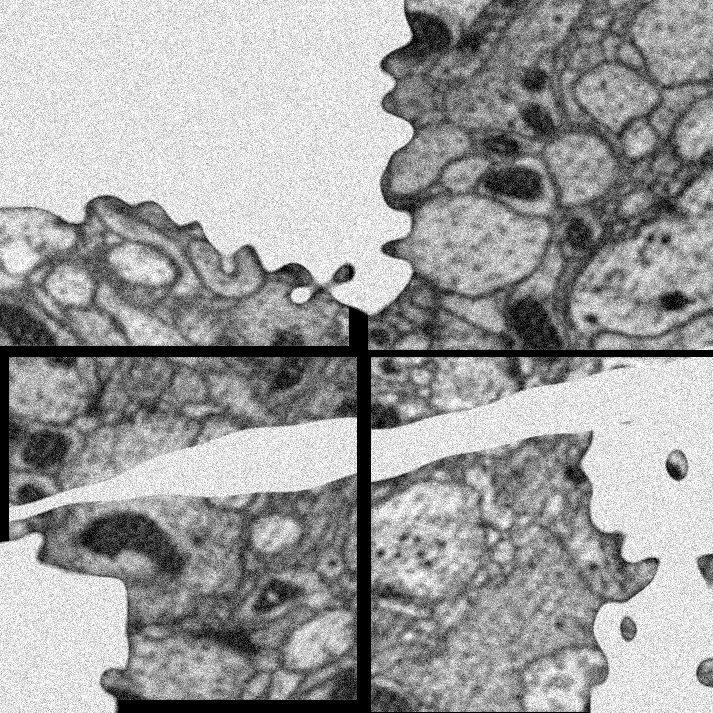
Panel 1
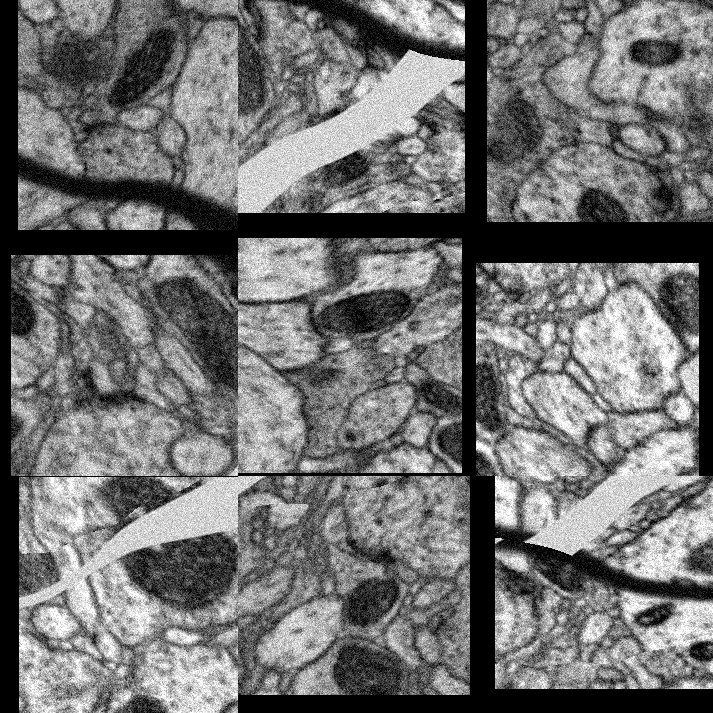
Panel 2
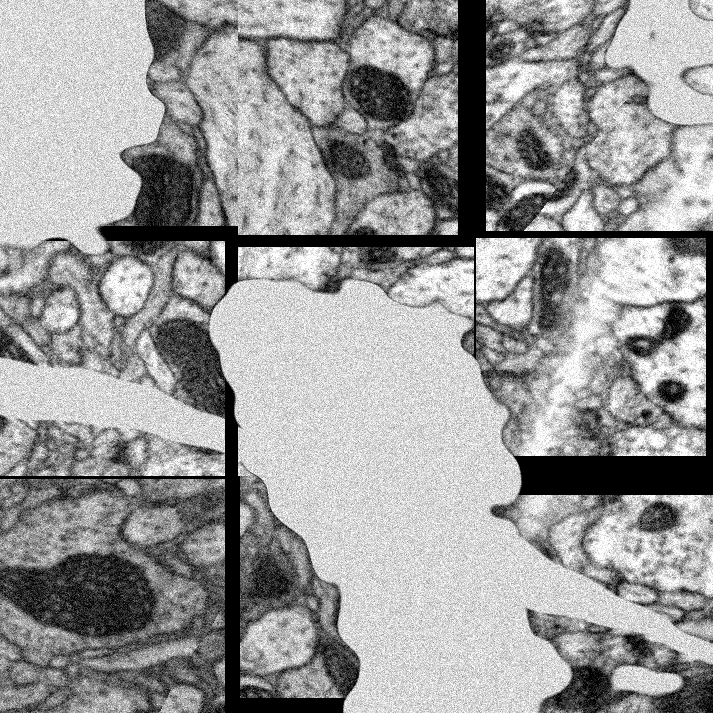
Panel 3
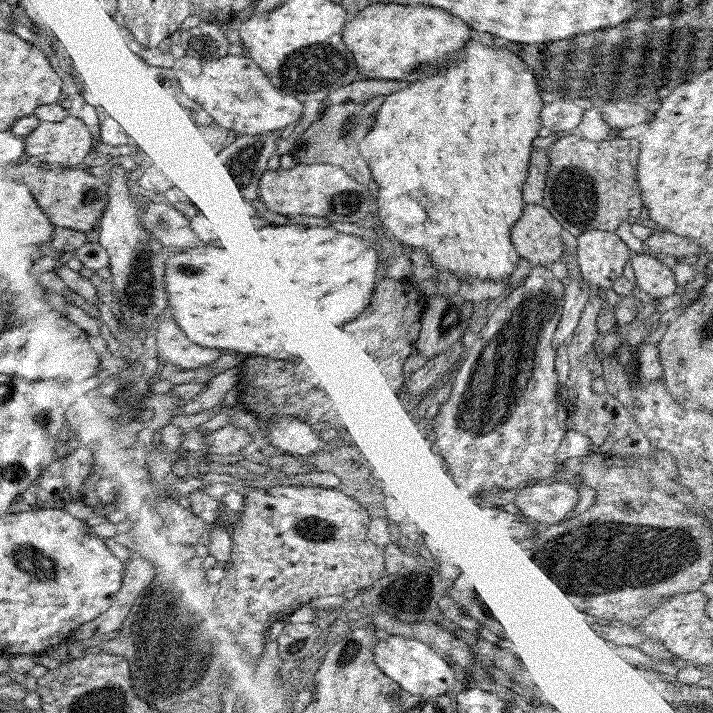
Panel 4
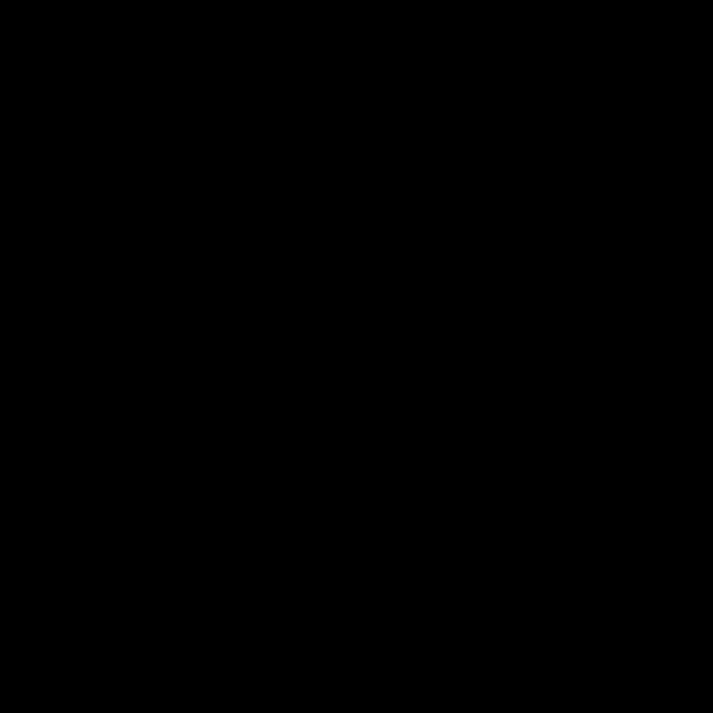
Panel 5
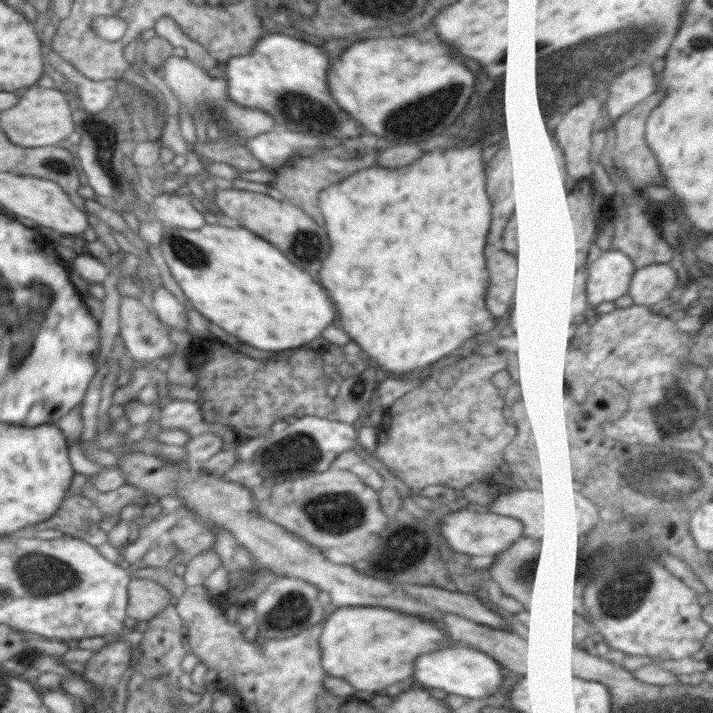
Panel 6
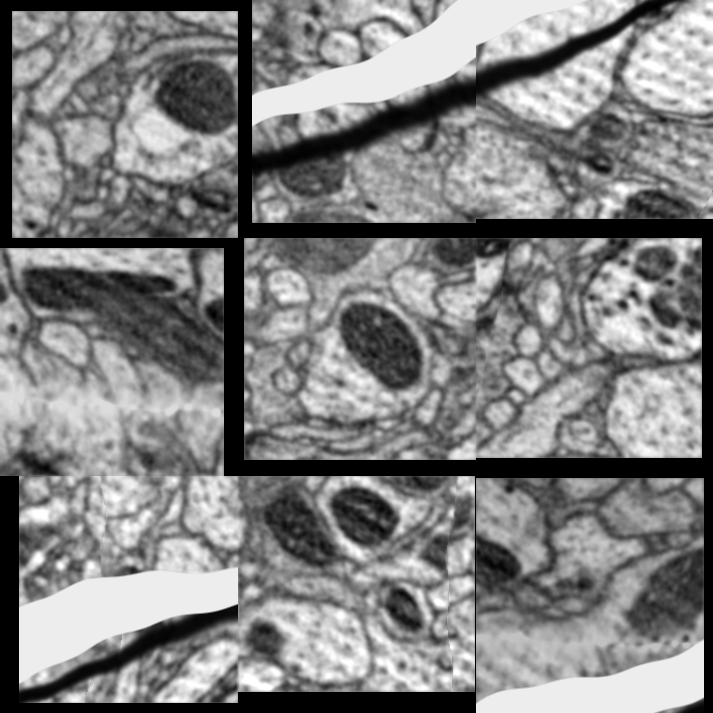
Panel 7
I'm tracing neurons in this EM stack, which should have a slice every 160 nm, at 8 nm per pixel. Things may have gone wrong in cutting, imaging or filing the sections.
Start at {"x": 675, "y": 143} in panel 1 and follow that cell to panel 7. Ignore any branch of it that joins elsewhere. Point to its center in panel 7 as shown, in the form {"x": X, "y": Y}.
{"x": 197, "y": 674}

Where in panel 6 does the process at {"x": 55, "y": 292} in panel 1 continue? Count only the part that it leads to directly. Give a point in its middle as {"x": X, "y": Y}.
{"x": 649, "y": 285}

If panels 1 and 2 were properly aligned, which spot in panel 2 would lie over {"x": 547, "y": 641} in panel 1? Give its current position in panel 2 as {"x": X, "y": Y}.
{"x": 537, "y": 137}

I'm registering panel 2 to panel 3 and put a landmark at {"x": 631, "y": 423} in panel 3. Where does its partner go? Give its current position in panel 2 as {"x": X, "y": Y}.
{"x": 621, "y": 5}

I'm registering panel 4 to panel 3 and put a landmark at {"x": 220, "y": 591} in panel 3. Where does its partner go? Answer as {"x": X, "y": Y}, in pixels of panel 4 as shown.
{"x": 427, "y": 575}

